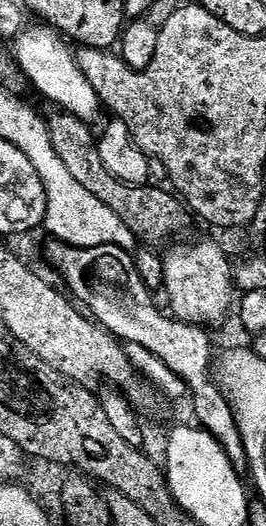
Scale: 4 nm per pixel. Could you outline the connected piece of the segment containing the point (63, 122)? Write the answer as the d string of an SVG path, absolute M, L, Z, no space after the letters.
M60 112L57 115L57 118L47 119L47 126L50 143L58 152L59 159L66 164L67 171L77 182L124 222L137 241L158 246L171 233L176 234L185 228L190 216L183 201L175 193L147 184L134 185L120 181L107 171L106 164L102 164L94 145L94 134L88 131L91 130L89 123L79 122L73 114Z

